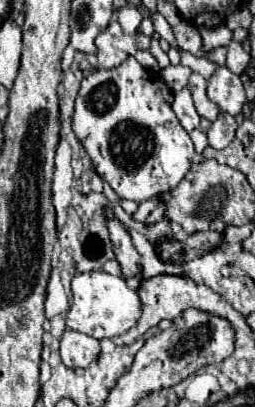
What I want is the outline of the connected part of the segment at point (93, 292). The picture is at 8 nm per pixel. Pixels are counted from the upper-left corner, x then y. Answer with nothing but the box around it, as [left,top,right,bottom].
[67,272,141,338]

